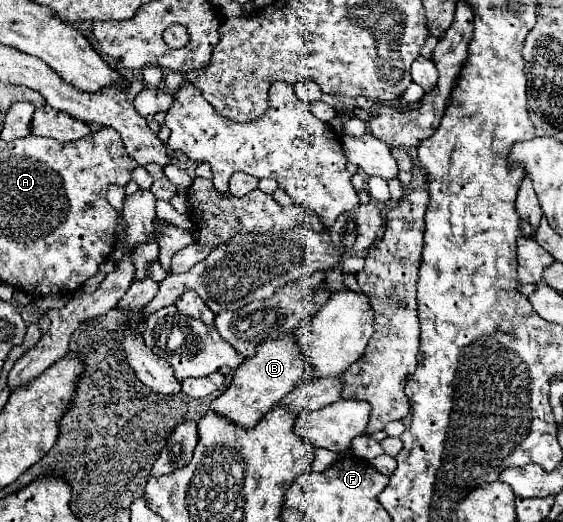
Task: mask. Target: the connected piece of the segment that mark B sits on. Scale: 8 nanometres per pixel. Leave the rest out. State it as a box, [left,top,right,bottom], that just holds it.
[210,333,308,429]

